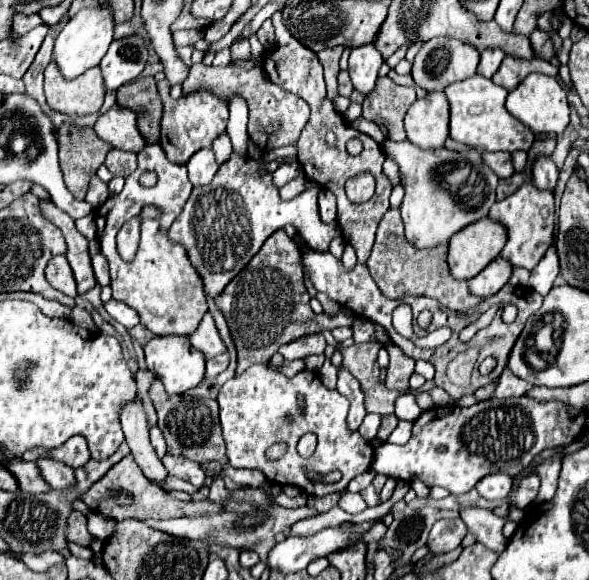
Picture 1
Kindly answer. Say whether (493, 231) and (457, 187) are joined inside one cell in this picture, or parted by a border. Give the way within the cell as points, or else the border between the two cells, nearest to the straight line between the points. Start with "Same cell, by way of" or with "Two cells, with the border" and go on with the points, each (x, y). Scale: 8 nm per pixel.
Two cells, with the border (448, 245), (453, 234), (465, 229), (465, 226), (472, 225), (473, 222), (478, 222), (488, 217)

